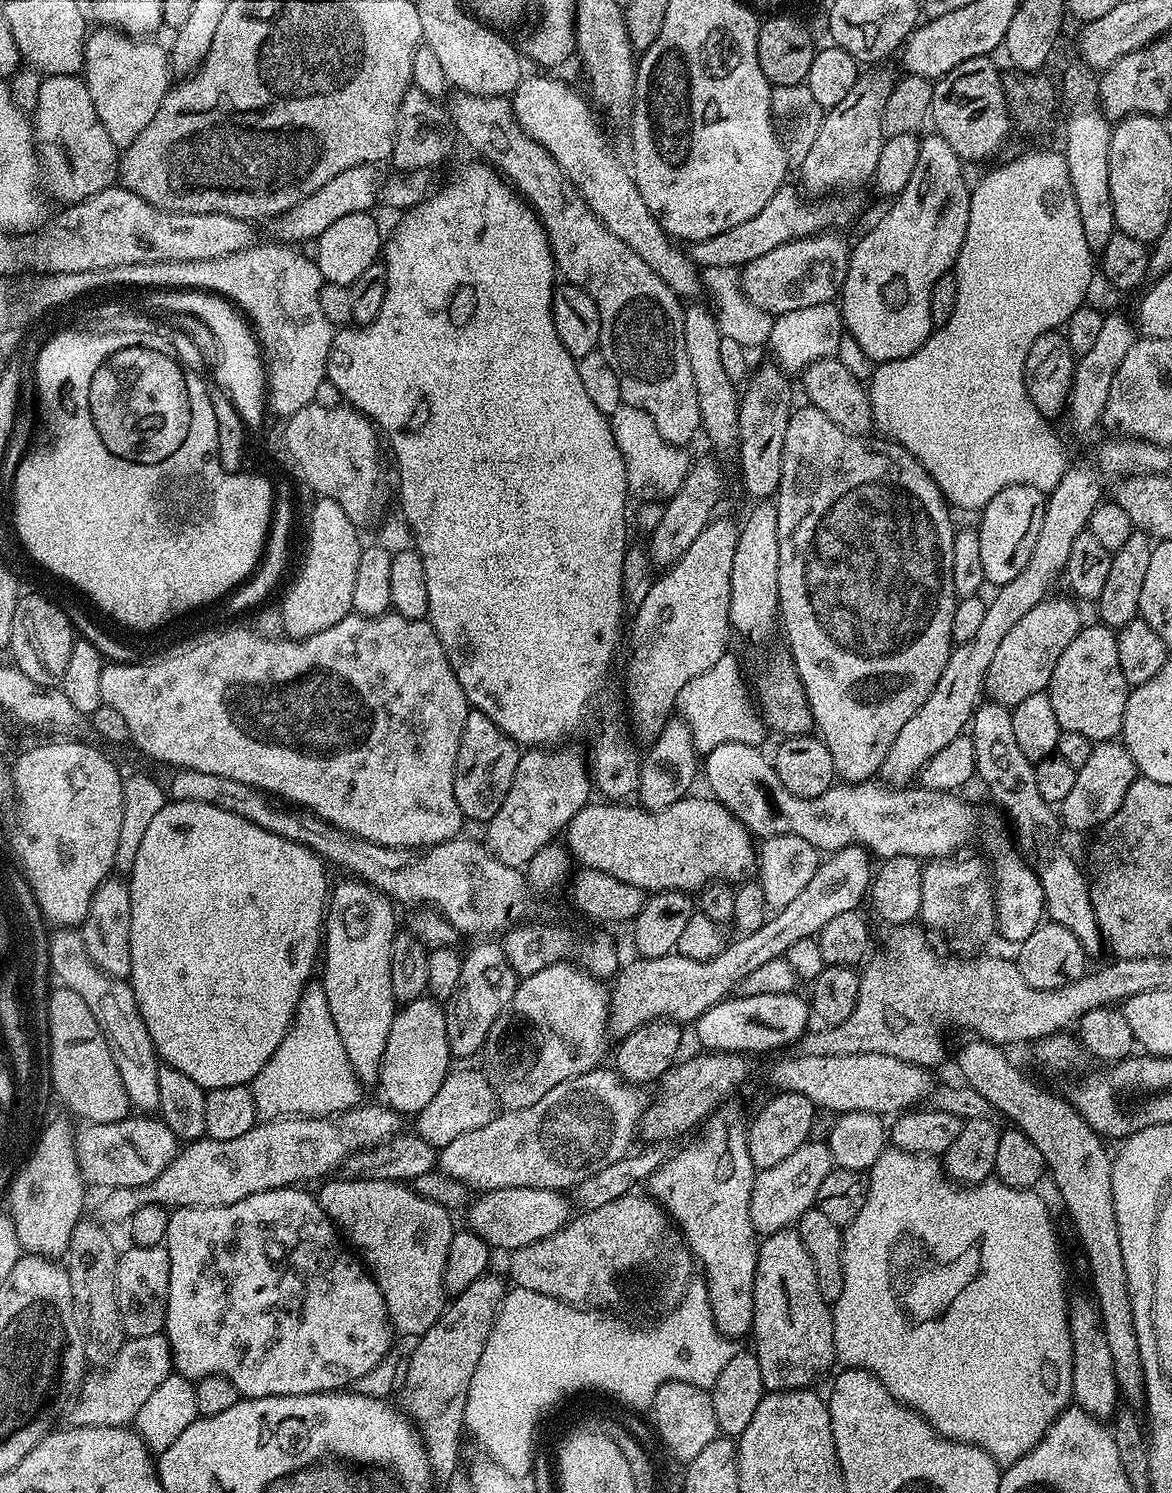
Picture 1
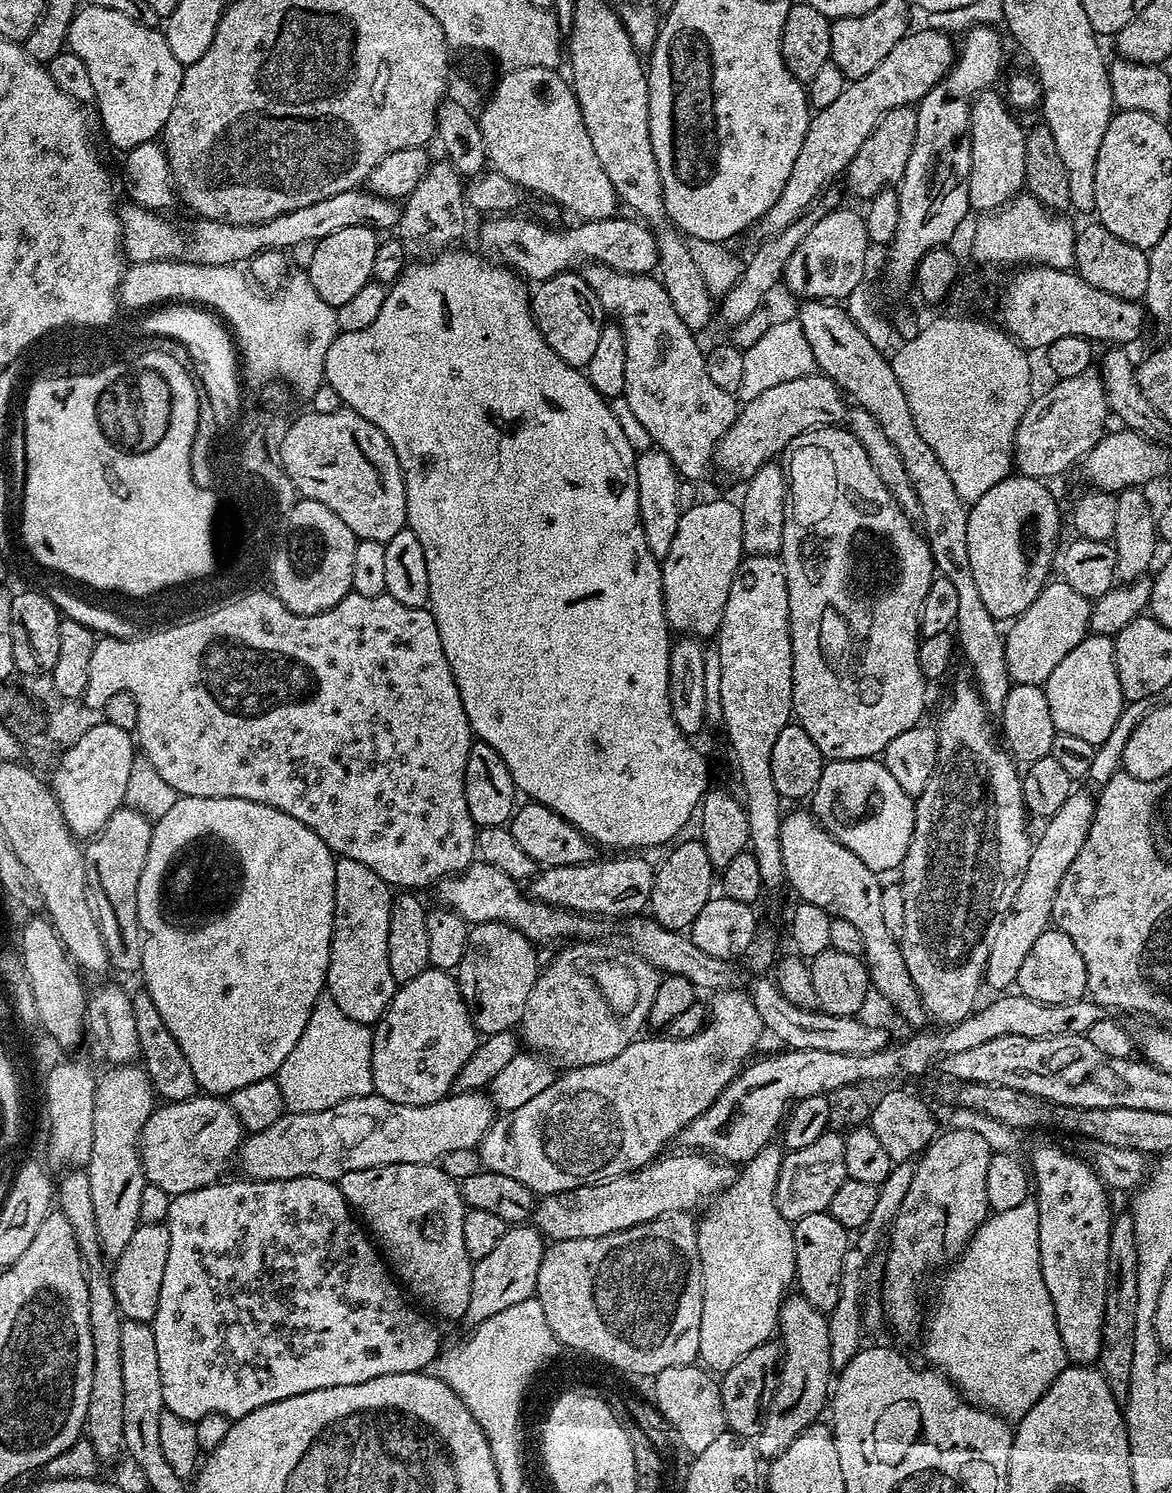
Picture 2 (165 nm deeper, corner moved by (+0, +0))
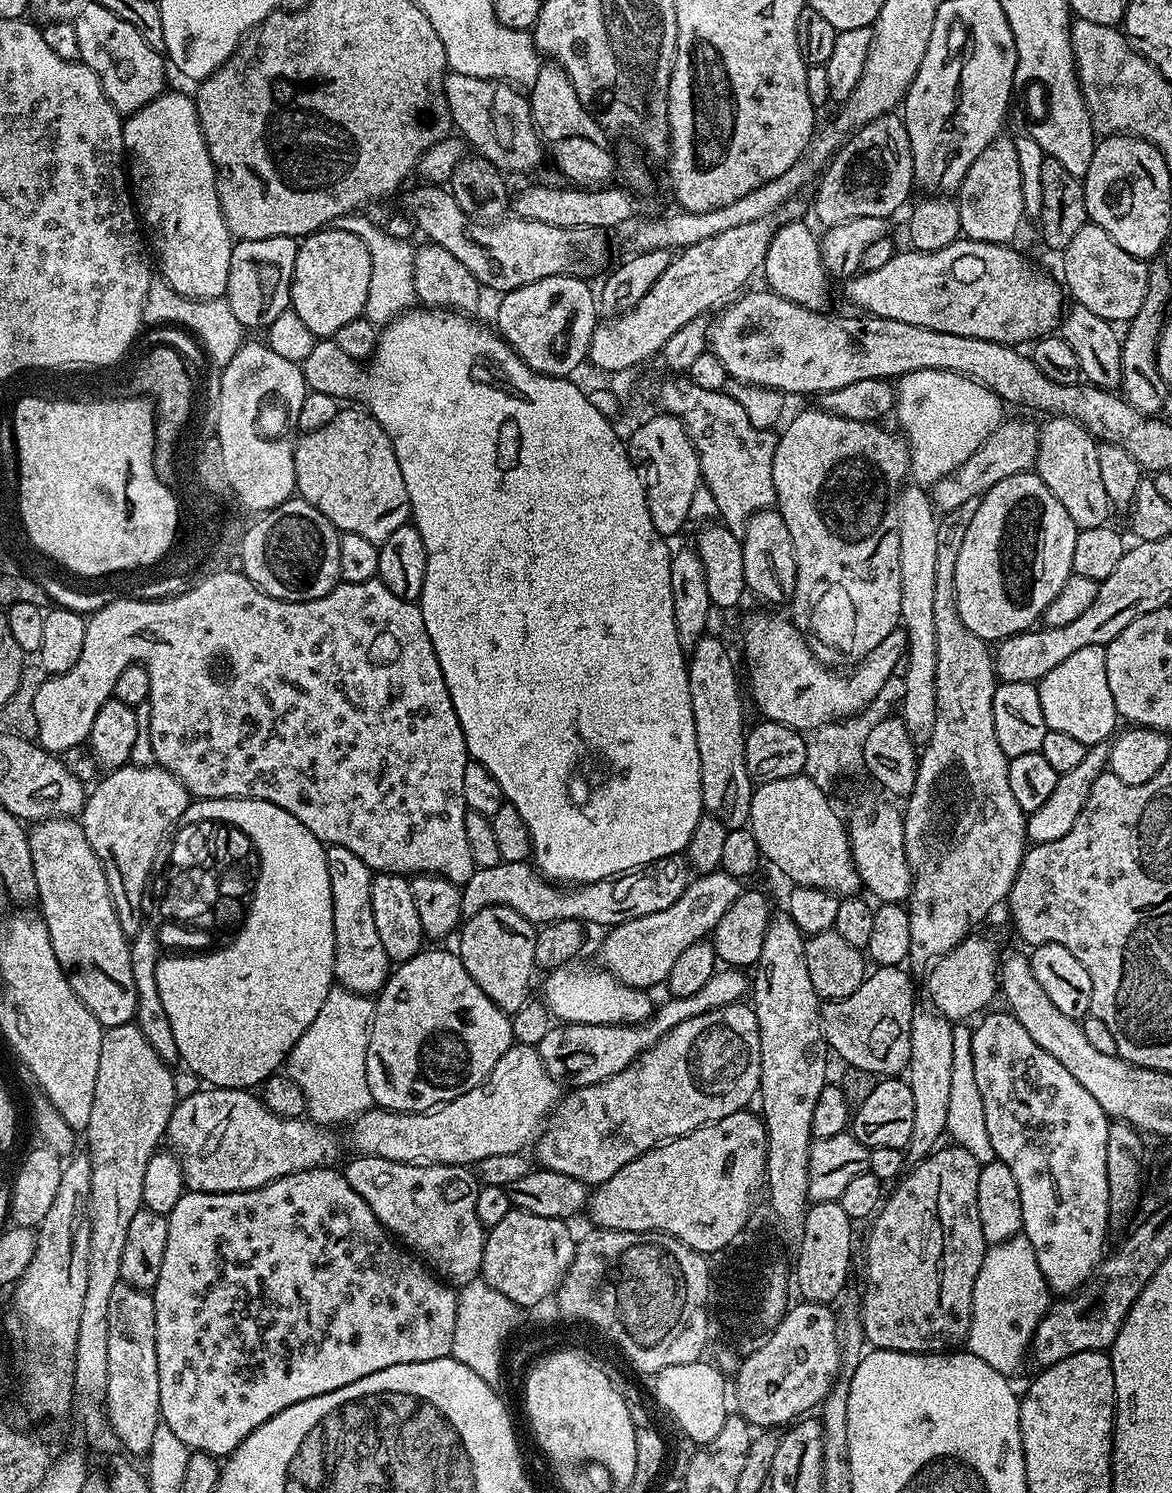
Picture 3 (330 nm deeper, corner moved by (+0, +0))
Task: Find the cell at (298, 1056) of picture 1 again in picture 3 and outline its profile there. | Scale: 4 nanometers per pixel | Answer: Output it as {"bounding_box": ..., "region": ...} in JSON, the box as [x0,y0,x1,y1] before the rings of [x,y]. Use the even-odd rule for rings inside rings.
{"bounding_box":[286,986,375,1126],"region":[[[333,986],[330,994],[326,994],[326,1002],[322,1002],[322,1010],[318,1010],[318,1018],[314,1018],[314,1022],[306,1026],[306,1034],[294,1042],[286,1061],[286,1074],[298,1082],[298,1088],[306,1098],[307,1115],[313,1121],[325,1126],[336,1126],[339,1120],[351,1121],[374,1107],[370,1082],[366,1082],[366,1050],[375,1009],[373,997],[359,996],[345,988]]]}

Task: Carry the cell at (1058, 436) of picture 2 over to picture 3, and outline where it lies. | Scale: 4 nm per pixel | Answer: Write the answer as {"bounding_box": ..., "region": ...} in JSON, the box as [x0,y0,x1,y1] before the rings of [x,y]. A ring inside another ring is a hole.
{"bounding_box":[930,419,1038,514],"region":[[[1005,419],[1000,425],[992,431],[990,438],[962,462],[955,472],[946,474],[941,480],[937,480],[931,485],[930,497],[932,503],[941,513],[947,514],[963,509],[963,504],[967,500],[975,501],[977,498],[989,492],[1002,478],[1010,478],[1019,472],[1029,471],[1036,463],[1038,454],[1038,435],[1037,425],[1031,424],[1028,420],[1011,420]]]}

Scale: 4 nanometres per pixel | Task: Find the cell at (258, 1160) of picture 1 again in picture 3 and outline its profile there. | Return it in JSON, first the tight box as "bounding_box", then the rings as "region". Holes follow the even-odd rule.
{"bounding_box":[350,1042,561,1166],"region":[[[516,1042],[498,1058],[492,1073],[474,1090],[431,1112],[390,1112],[374,1106],[355,1117],[350,1124],[352,1144],[361,1156],[377,1156],[390,1162],[475,1166],[482,1158],[494,1158],[494,1154],[524,1150],[528,1139],[530,1144],[561,1099],[559,1087],[548,1075],[539,1047]]]}

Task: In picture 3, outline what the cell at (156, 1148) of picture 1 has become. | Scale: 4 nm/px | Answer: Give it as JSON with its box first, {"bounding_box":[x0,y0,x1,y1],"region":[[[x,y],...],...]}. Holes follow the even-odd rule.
{"bounding_box":[166,1087,340,1192],"region":[[[201,1087],[201,1092],[192,1092],[176,1105],[166,1140],[171,1151],[180,1159],[184,1171],[184,1183],[189,1192],[245,1192],[261,1188],[294,1172],[306,1172],[332,1162],[340,1152],[340,1144],[331,1127],[304,1118],[291,1120],[274,1114],[259,1095],[242,1088]]]}

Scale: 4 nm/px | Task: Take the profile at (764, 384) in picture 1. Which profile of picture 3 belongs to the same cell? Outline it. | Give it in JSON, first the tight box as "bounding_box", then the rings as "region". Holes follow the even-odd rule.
{"bounding_box":[740,510,796,605],"region":[[[778,510],[756,512],[748,520],[740,545],[742,546],[742,574],[749,593],[761,596],[772,604],[787,605],[796,585],[796,563],[790,530]]]}

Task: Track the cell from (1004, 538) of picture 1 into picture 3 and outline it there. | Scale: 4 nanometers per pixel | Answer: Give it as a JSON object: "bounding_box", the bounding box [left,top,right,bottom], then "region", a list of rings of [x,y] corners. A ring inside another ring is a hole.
{"bounding_box":[954,470,1078,642],"region":[[[1032,470],[1019,472],[1010,478],[1002,478],[1002,482],[998,482],[989,492],[985,492],[983,496],[979,497],[976,506],[976,509],[971,509],[970,526],[966,530],[966,538],[962,538],[962,546],[958,549],[958,563],[954,565],[954,594],[956,595],[958,614],[962,618],[962,622],[966,622],[966,628],[972,634],[978,634],[978,638],[989,642],[999,642],[1008,636],[1029,631],[1043,617],[1046,606],[1050,606],[1050,602],[1054,602],[1054,598],[1058,598],[1058,590],[1062,590],[1062,586],[1066,586],[1066,582],[1074,575],[1072,563],[1074,562],[1074,542],[1078,529],[1074,526],[1070,514],[1066,514],[1062,502],[1058,502],[1058,498],[1054,498],[1054,494],[1050,494],[1046,482],[1042,482],[1042,478]]]}

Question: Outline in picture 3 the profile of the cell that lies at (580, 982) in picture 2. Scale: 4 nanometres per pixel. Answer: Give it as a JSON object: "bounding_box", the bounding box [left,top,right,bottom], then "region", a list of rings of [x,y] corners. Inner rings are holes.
{"bounding_box":[599,870,742,990],"region":[[[723,870],[697,875],[674,906],[609,927],[600,948],[599,963],[631,988],[652,990],[655,984],[663,985],[674,961],[688,947],[694,946],[694,942],[711,937],[718,922],[722,922],[722,914],[738,902],[742,891],[740,884],[741,877],[731,876]]]}

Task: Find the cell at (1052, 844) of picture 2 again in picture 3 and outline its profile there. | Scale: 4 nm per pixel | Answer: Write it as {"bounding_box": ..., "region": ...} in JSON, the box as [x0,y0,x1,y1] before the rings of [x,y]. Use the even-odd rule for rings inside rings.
{"bounding_box":[927,935,998,1022],"region":[[[969,935],[954,950],[941,956],[927,969],[928,1000],[933,1009],[949,1022],[968,1022],[971,1016],[983,1013],[988,1003],[998,996],[998,955],[988,940]]]}

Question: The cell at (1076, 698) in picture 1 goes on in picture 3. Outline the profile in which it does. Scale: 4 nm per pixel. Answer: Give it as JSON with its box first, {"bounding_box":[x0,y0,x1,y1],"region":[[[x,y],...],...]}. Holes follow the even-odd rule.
{"bounding_box":[1038,646,1118,746],"region":[[[1085,646],[1083,650],[1070,654],[1066,662],[1054,666],[1050,674],[1039,680],[1038,687],[1042,718],[1046,718],[1049,732],[1070,735],[1077,742],[1091,746],[1105,743],[1117,731],[1118,717],[1114,697],[1110,694],[1110,682],[1106,682],[1106,654],[1103,647]]]}

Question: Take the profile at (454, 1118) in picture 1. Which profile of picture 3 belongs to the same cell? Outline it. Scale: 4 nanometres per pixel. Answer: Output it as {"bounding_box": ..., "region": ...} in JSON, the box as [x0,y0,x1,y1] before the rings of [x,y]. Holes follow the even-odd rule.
{"bounding_box":[538,966,750,1086],"region":[[[731,966],[717,970],[702,986],[702,990],[685,996],[672,996],[664,1005],[657,1007],[649,1020],[642,1024],[566,1024],[552,1026],[538,1045],[540,1057],[548,1075],[557,1081],[573,1080],[576,1086],[597,1084],[630,1066],[650,1046],[654,1046],[674,1026],[682,1026],[686,1018],[698,1018],[710,1010],[739,1004],[749,995],[750,976],[747,971]],[[725,971],[725,972],[724,972]],[[560,1027],[560,1028],[558,1028]]]}

